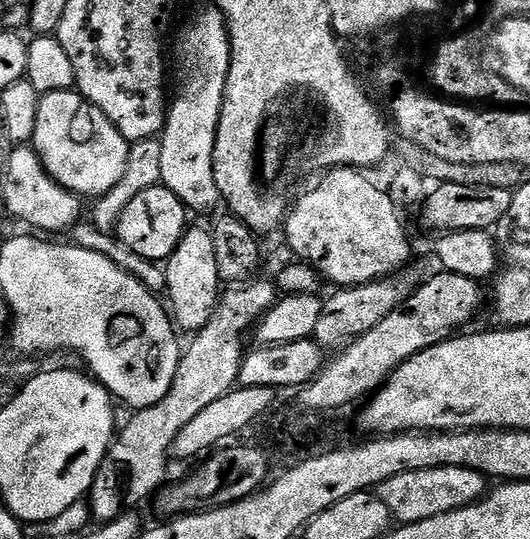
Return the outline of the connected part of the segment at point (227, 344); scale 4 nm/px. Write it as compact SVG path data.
M260 280L229 288L221 296L211 319L181 352L170 391L166 391L158 403L135 410L131 414L132 418L125 425L123 422L119 426L113 436L112 446L98 467L92 488L86 494L87 504L92 504L92 513L99 520L97 522L107 523L124 513L139 510L139 505L165 484L170 450L174 439L178 437L178 431L182 431L182 427L186 427L194 415L210 407L210 403L222 399L222 395L237 388L240 368L246 356L244 336L247 333L249 336L253 326L271 311L278 300L277 286L273 282L272 286L270 282Z

